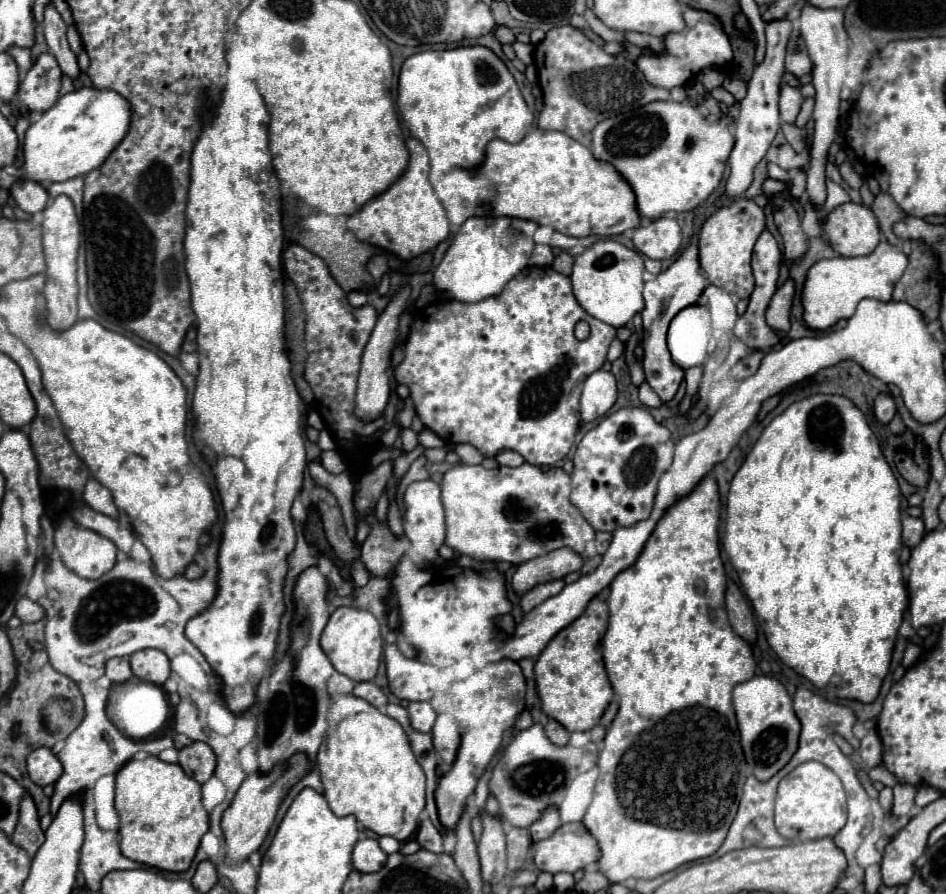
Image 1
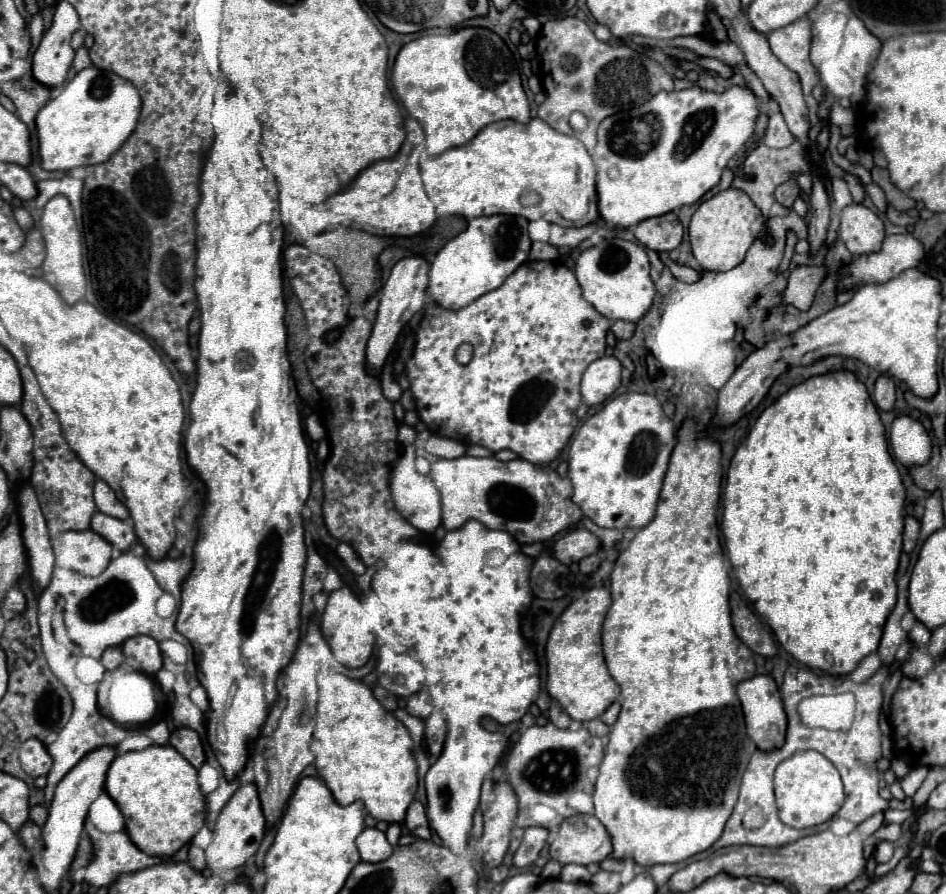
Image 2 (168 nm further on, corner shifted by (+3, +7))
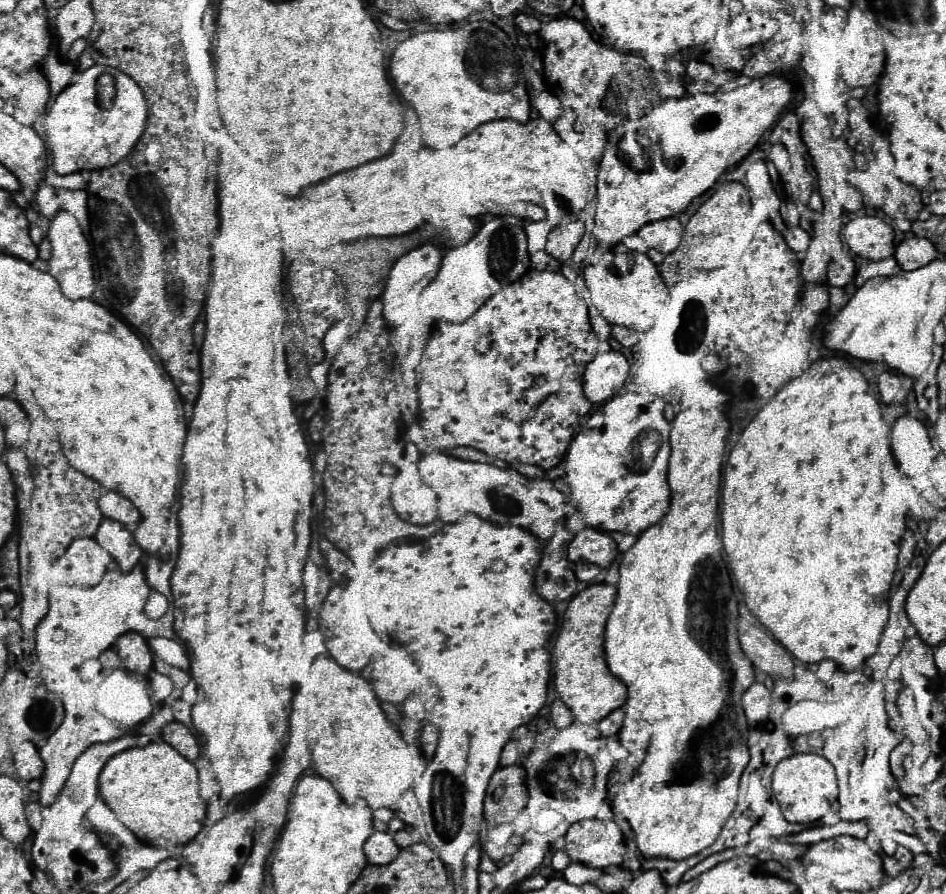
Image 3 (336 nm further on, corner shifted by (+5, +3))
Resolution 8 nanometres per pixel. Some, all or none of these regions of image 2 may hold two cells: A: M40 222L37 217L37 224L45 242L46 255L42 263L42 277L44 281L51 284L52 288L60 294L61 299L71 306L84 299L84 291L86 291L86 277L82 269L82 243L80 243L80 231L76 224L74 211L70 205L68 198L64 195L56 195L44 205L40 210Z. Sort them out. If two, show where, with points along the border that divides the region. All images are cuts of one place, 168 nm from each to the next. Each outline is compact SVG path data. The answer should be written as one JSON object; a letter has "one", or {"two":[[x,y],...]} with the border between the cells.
{"A":"one"}

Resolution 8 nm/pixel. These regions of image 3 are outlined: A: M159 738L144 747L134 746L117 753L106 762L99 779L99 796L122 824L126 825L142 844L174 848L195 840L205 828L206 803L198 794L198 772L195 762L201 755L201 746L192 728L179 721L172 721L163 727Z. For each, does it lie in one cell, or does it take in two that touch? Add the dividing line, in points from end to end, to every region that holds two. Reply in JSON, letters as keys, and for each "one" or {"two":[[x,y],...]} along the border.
{"A":{"two":[[159,738],[165,740],[175,750],[194,762]]}}

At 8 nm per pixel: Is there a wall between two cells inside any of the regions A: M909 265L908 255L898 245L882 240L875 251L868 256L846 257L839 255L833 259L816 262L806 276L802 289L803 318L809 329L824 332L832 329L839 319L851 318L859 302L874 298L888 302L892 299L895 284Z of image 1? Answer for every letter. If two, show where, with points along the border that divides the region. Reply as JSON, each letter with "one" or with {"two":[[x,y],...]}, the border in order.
{"A":"one"}

